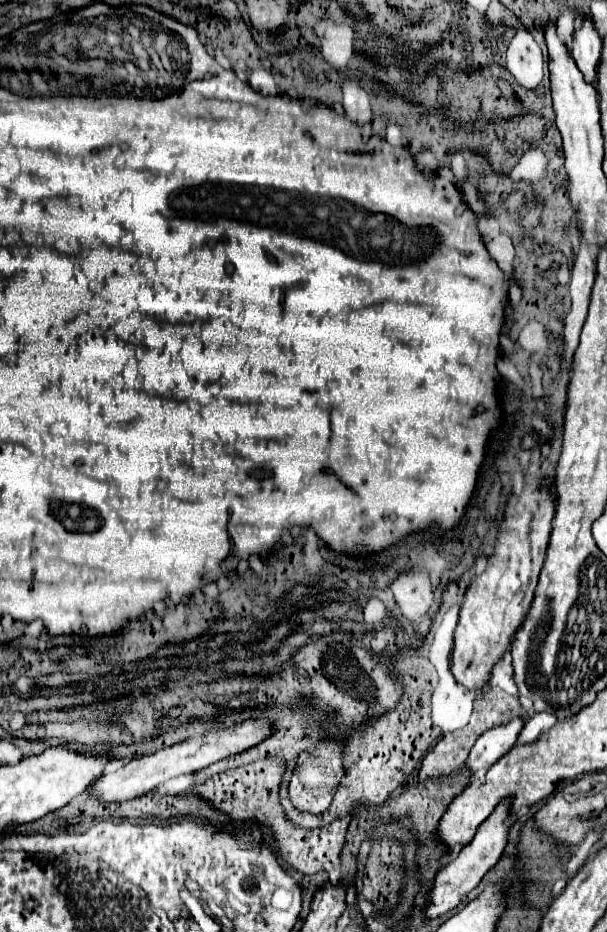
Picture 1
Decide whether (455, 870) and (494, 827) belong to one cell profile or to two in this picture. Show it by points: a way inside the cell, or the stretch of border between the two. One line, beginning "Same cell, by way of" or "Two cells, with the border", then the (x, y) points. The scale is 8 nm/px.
Same cell, by way of (477, 850)

